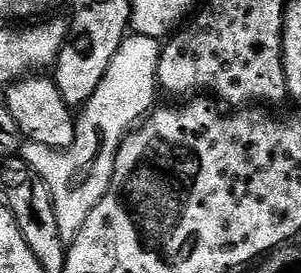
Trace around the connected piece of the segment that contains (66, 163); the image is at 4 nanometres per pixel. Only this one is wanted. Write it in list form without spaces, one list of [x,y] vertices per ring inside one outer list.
[[[138,32],[125,37],[114,59],[110,59],[110,67],[102,83],[98,83],[98,91],[94,91],[79,110],[75,118],[76,134],[68,149],[52,149],[30,140],[21,144],[19,156],[50,191],[54,215],[58,218],[58,235],[62,235],[66,243],[75,239],[82,223],[86,223],[86,215],[98,207],[111,187],[120,144],[157,104],[156,76],[161,48],[161,42],[155,37]]]

